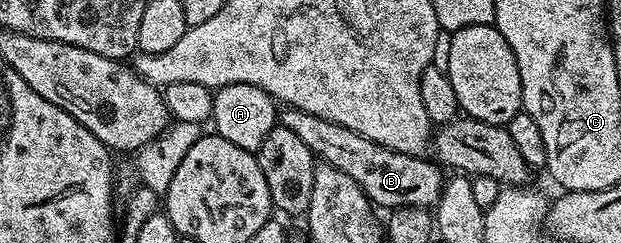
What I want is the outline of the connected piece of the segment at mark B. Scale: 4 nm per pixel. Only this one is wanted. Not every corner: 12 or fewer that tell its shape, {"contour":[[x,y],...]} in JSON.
{"contour":[[285,108],[322,163],[374,207],[436,207],[442,167]]}

